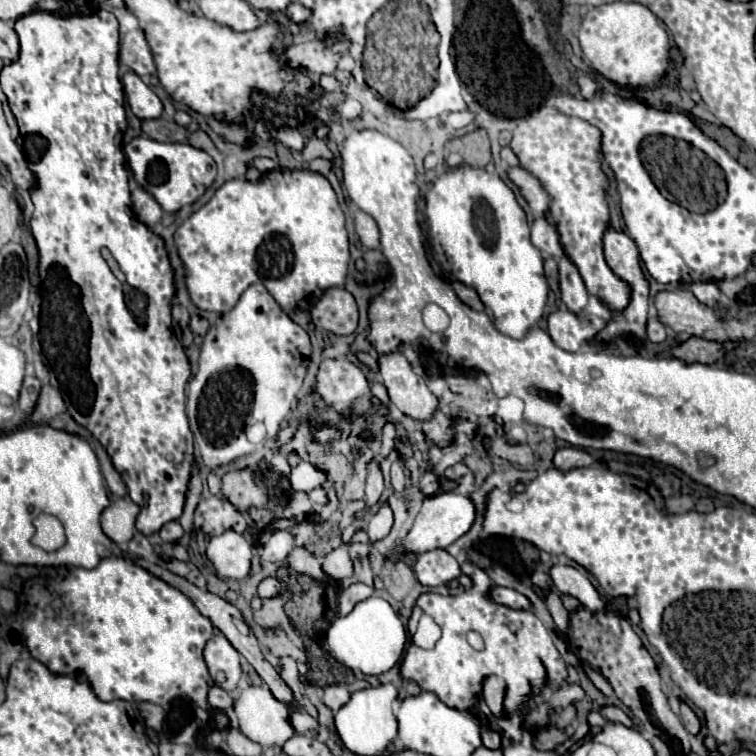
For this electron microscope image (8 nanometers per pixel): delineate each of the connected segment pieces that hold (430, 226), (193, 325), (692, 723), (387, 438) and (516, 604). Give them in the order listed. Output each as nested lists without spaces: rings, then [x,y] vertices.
[[[459,165],[445,169],[429,185],[425,217],[433,257],[443,249],[451,279],[479,293],[503,335],[521,339],[541,319],[549,287],[543,273],[543,257],[531,245],[527,215],[517,203],[515,193],[497,173]]]
[[[192,315],[189,327],[195,335],[205,335],[210,328],[210,324],[205,318],[199,315]]]
[[[681,703],[681,721],[683,721],[685,729],[687,729],[691,735],[699,735],[699,731],[701,731],[701,721],[699,721],[699,717],[691,711],[691,707],[685,705],[685,703]]]
[[[387,423],[383,427],[383,439],[381,439],[381,451],[383,451],[383,455],[391,453],[393,441],[395,441],[395,427],[393,427],[393,423]]]
[[[493,587],[489,597],[499,603],[499,605],[507,605],[511,609],[531,609],[531,603],[525,595],[513,591],[513,589],[507,589],[507,587]]]

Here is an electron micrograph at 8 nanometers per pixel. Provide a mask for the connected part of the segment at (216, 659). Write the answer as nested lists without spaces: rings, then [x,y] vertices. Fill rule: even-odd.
[[[215,635],[205,645],[205,663],[213,681],[223,687],[225,691],[233,691],[241,679],[241,665],[239,653],[227,641],[225,635]]]

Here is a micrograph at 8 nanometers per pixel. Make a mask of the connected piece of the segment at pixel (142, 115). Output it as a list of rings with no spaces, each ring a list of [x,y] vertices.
[[[127,71],[121,81],[123,81],[125,99],[135,117],[139,117],[141,121],[161,117],[161,113],[163,113],[161,99],[153,93],[153,89],[147,83],[143,83],[143,79],[137,73]]]

